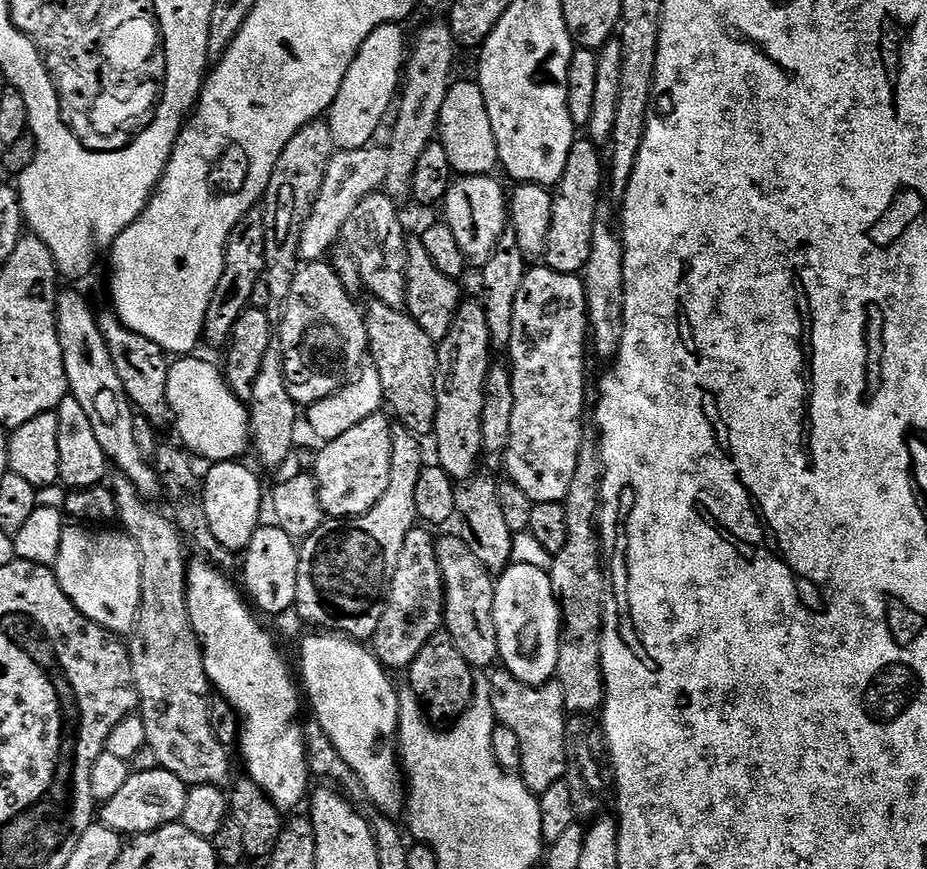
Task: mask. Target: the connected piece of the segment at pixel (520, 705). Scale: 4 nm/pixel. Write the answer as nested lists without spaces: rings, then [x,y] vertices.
[[[503,670],[496,671],[491,673],[488,681],[490,702],[496,715],[497,725],[510,730],[514,738],[518,738],[518,746],[522,746],[522,762],[518,775],[531,792],[539,794],[550,790],[550,786],[565,779],[568,774],[568,759],[566,758],[568,722],[560,685],[556,682],[549,682],[535,688],[518,682],[514,674]]]

